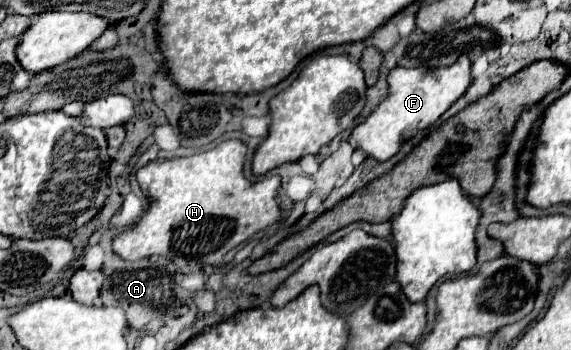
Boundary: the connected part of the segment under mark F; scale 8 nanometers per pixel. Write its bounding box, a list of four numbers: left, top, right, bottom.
[350,56,472,162]

